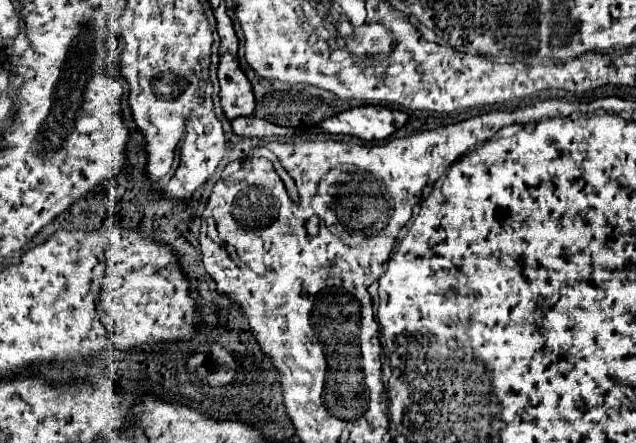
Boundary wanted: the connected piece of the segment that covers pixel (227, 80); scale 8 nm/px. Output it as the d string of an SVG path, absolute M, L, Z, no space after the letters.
M220 48L220 102L228 120L250 116L254 112L254 94L248 78L238 66L236 48Z

